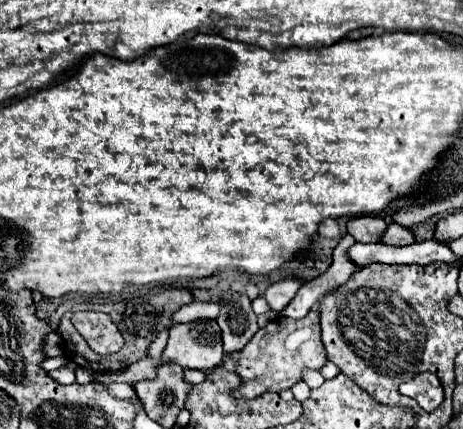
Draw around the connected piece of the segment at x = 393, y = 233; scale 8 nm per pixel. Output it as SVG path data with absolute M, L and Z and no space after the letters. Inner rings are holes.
M390 223L386 233L380 237L380 243L392 245L392 247L404 247L404 245L412 245L414 243L414 235L412 235L410 229Z

